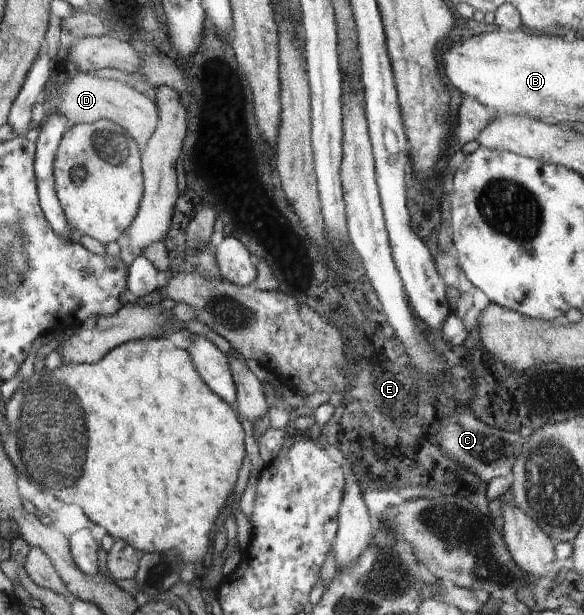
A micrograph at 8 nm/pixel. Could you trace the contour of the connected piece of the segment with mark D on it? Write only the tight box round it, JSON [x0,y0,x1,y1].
[32,70,159,149]

